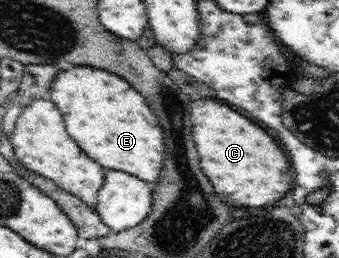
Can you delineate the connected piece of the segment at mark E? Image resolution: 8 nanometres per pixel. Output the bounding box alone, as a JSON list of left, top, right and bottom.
[51,66,166,186]

